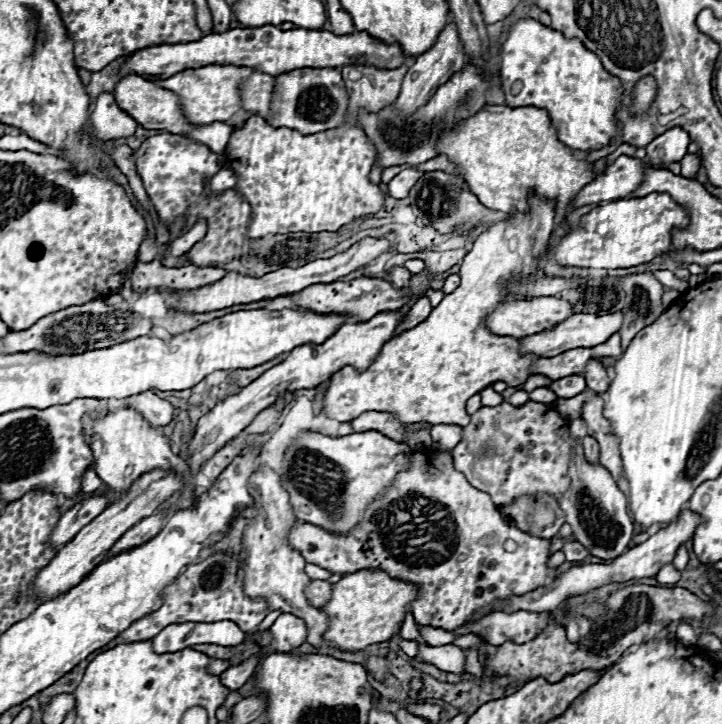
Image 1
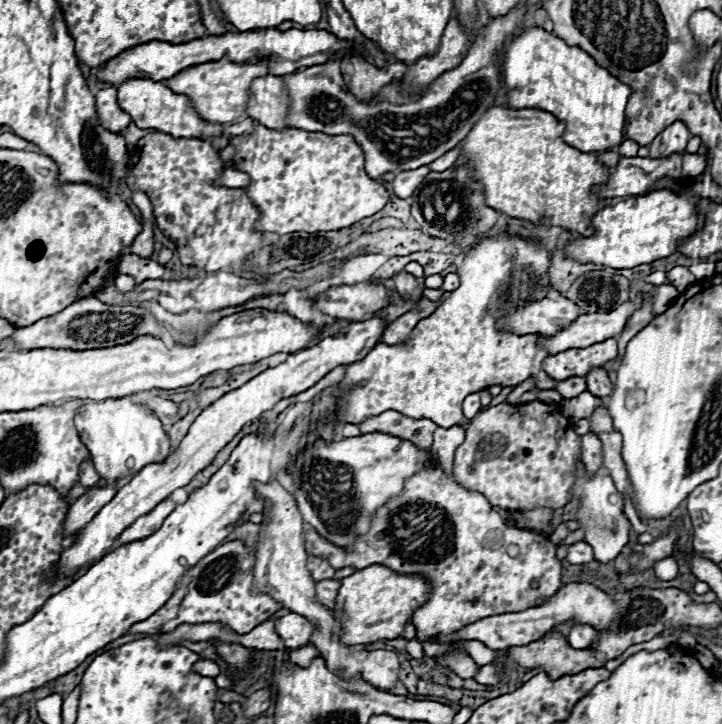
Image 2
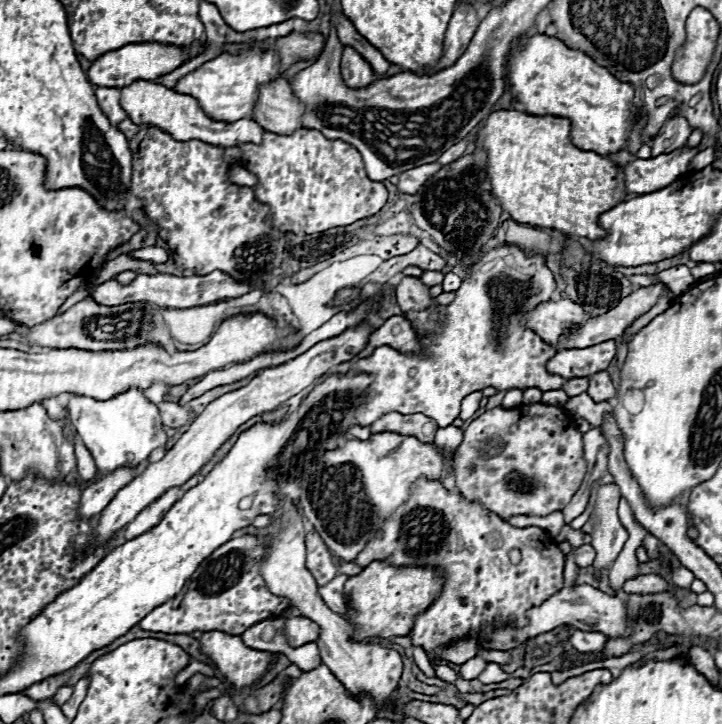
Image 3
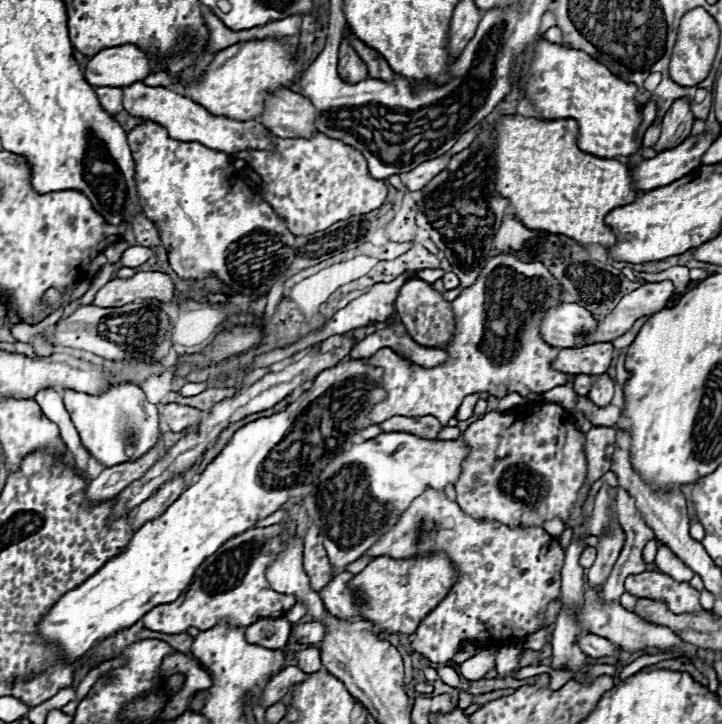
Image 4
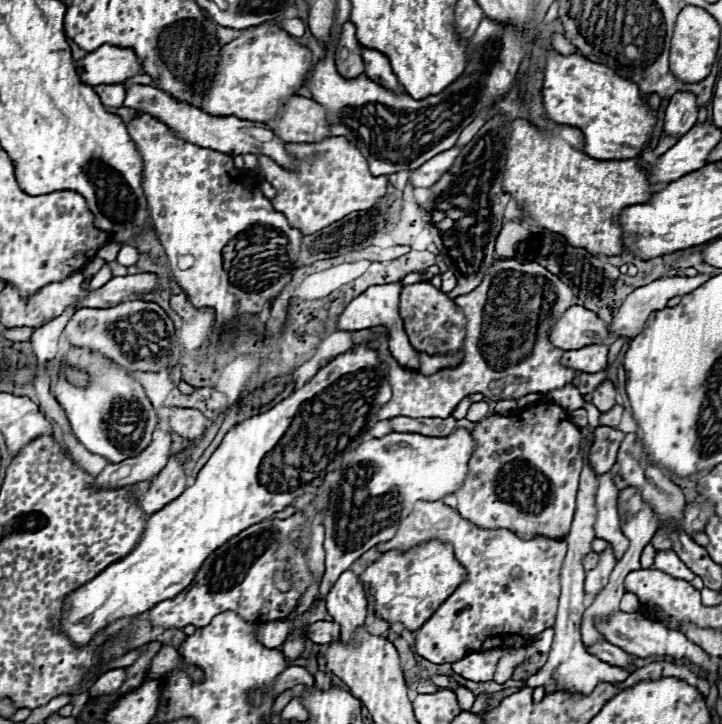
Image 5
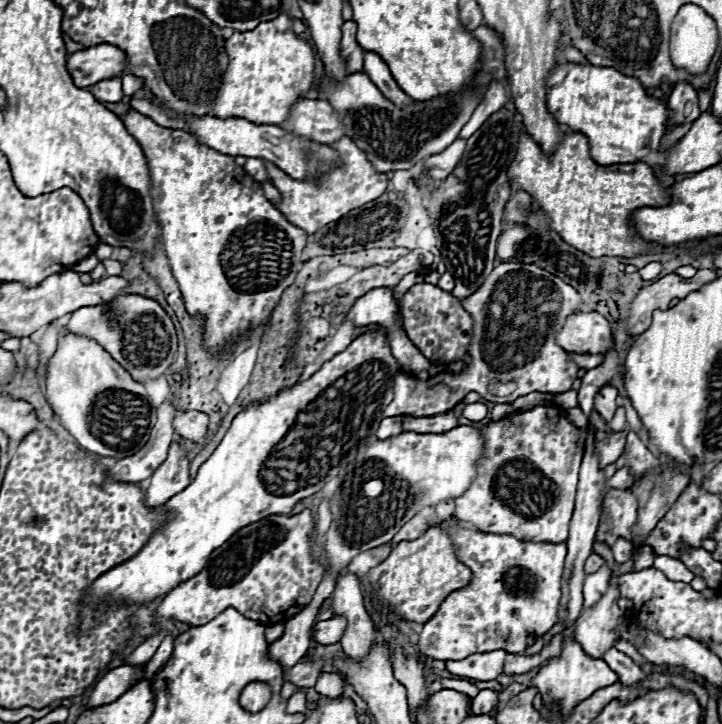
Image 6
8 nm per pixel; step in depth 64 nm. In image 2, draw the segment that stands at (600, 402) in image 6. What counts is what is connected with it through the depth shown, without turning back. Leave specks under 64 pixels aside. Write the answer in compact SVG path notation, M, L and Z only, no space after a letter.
M592 368L592 372L588 372L586 376L586 384L588 384L588 392L592 392L598 398L612 394L612 382L608 380L604 368Z

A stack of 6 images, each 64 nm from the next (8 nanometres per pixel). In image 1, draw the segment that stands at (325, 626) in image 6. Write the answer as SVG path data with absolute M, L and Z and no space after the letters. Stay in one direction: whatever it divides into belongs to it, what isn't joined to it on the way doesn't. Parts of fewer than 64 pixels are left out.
M280 614L276 622L270 626L272 642L264 646L264 652L290 652L306 642L306 624L298 616Z

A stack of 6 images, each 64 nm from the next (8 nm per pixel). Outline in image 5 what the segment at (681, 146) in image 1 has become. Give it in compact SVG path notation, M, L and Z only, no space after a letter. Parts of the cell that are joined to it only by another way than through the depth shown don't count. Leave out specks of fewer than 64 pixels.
M690 92L674 94L664 114L664 134L682 138L696 124L696 96Z

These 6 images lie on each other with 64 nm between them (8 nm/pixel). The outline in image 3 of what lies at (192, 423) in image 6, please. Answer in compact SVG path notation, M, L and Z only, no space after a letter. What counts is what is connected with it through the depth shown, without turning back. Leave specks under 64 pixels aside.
M158 402L156 406L160 410L164 426L168 426L168 428L180 428L182 424L186 424L188 414L190 414L188 408L182 408L176 402Z

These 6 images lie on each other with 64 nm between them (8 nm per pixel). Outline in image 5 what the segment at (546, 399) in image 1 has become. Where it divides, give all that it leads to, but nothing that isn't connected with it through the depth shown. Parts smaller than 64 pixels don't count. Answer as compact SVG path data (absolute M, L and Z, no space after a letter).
M570 382L570 384L566 384L566 386L562 386L562 388L558 388L558 390L552 390L552 392L548 392L546 394L546 398L548 400L552 400L554 404L558 404L558 406L562 406L564 410L568 410L568 412L572 412L572 410L576 410L576 408L582 408L584 406L584 398L580 396L580 392L576 390L576 386Z

